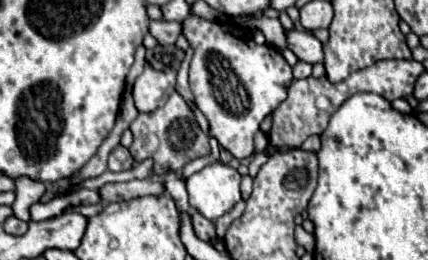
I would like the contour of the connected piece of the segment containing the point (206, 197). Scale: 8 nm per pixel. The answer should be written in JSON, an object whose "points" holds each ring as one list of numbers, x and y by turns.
{"points":[[210,164,186,180,190,206,202,216,218,220,240,200,240,174,228,164]]}

